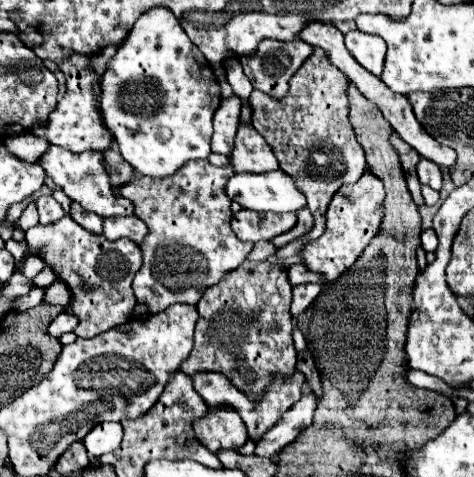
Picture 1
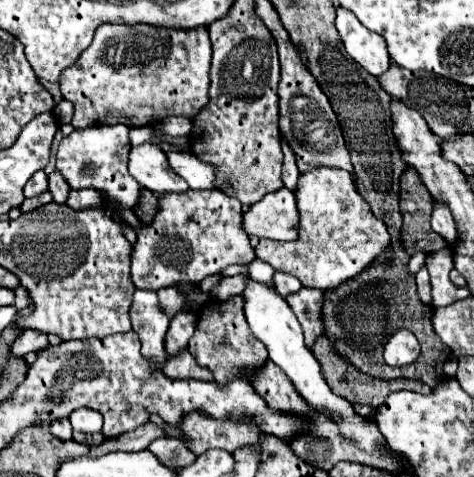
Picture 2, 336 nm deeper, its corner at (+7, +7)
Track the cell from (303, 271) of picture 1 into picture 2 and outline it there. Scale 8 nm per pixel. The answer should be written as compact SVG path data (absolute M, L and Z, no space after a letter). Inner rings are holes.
M235 275L235 277L225 277L211 291L211 295L213 297L219 297L219 299L225 299L229 295L237 295L237 293L243 293L243 291L245 291L245 275Z

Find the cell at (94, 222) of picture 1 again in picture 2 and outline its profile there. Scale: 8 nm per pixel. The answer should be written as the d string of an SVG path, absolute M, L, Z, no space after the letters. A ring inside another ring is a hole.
M55 171L55 173L49 175L49 191L51 191L55 203L65 203L67 197L69 197L71 187L69 187L67 181L63 179L63 175L61 175L59 171Z

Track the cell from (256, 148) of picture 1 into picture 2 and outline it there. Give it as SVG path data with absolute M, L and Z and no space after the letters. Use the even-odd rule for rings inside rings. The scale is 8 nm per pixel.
M101 25L95 31L93 43L81 53L77 63L67 67L61 77L61 93L75 105L71 125L75 129L89 129L93 125L123 123L127 127L145 127L165 117L187 117L193 119L209 103L209 67L211 67L211 45L209 31L205 27L193 31L175 31L151 25Z

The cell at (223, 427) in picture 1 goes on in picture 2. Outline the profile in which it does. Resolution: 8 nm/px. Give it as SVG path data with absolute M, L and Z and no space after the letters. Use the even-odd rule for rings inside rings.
M185 349L183 353L169 357L169 361L163 367L163 373L169 379L197 379L197 381L213 381L213 373L205 367L199 367L195 359Z

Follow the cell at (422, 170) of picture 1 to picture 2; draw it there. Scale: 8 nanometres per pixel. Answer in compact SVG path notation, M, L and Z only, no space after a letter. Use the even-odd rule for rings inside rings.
M435 201L433 213L431 213L431 227L433 227L433 231L439 233L447 243L457 241L457 231L455 231L453 215L449 213L447 205L441 205L441 203Z

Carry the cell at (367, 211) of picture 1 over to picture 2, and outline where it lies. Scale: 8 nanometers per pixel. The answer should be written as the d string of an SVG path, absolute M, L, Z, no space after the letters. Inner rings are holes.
M317 167L299 177L295 197L301 217L297 241L259 239L255 253L273 269L295 275L303 287L333 289L361 273L381 249L389 247L385 223L373 215L369 203L357 193L349 171Z

